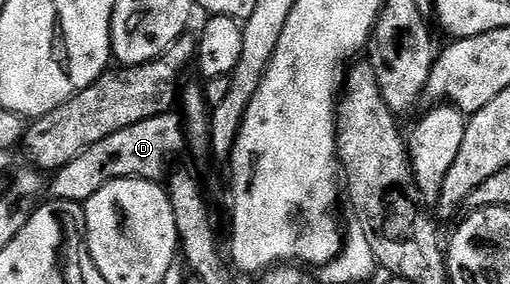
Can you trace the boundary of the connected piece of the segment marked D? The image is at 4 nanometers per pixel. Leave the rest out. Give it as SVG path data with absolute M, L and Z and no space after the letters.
M171 110L148 118L144 122L136 122L136 126L124 126L124 130L116 130L116 134L108 134L104 142L96 142L96 146L86 148L84 154L72 158L63 168L59 168L54 180L49 181L48 192L51 197L82 204L96 190L108 186L113 180L153 180L161 181L167 175L168 167L182 151L187 151L188 133L184 120L177 111Z

